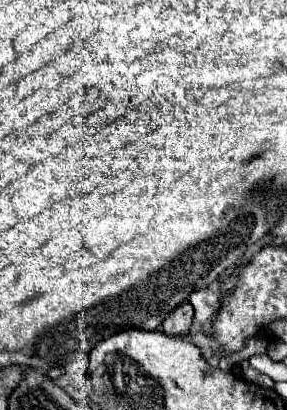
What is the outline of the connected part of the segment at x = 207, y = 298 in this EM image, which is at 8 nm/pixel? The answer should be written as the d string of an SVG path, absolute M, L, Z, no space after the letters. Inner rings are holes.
M212 290L192 292L192 296L188 300L194 306L194 320L200 324L208 324L210 318L214 316L216 308L220 308L220 300Z

